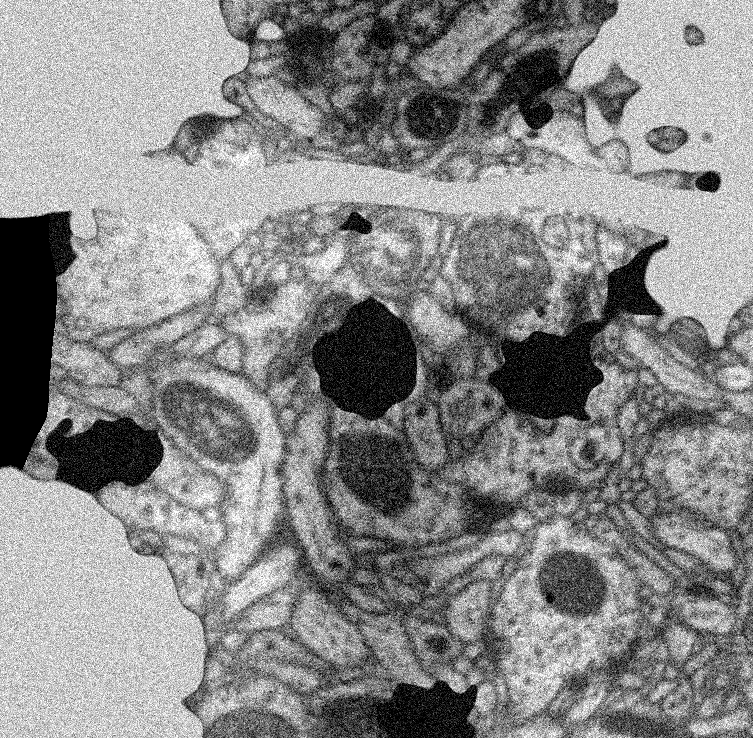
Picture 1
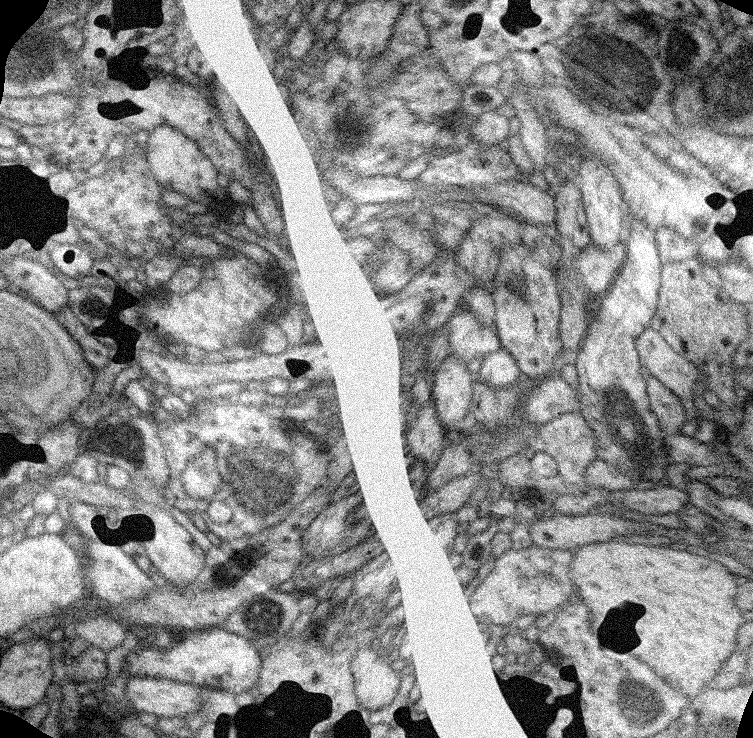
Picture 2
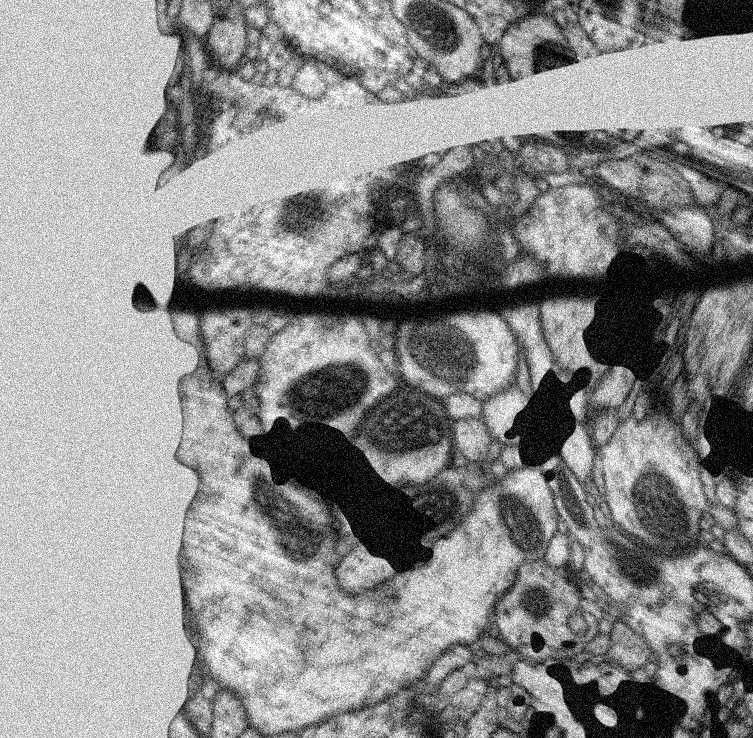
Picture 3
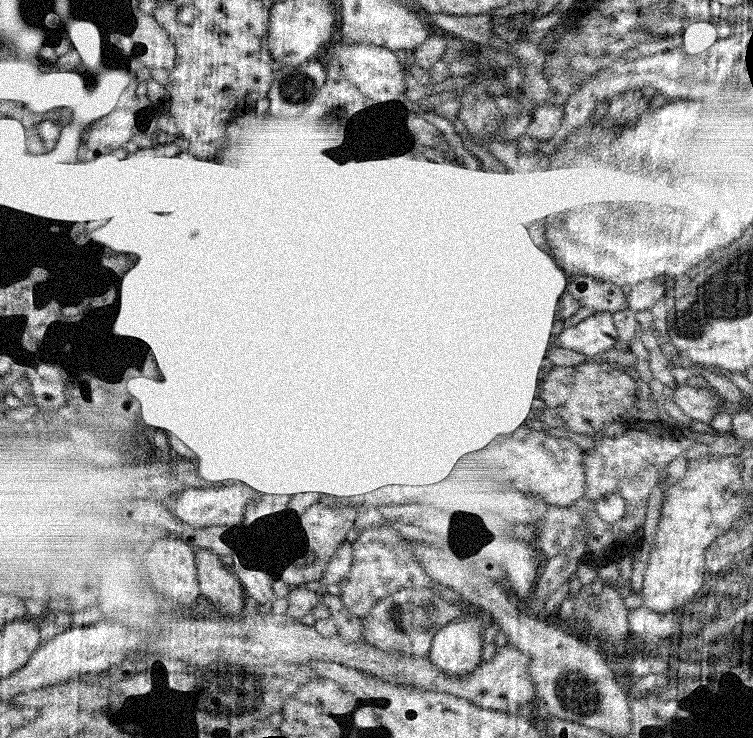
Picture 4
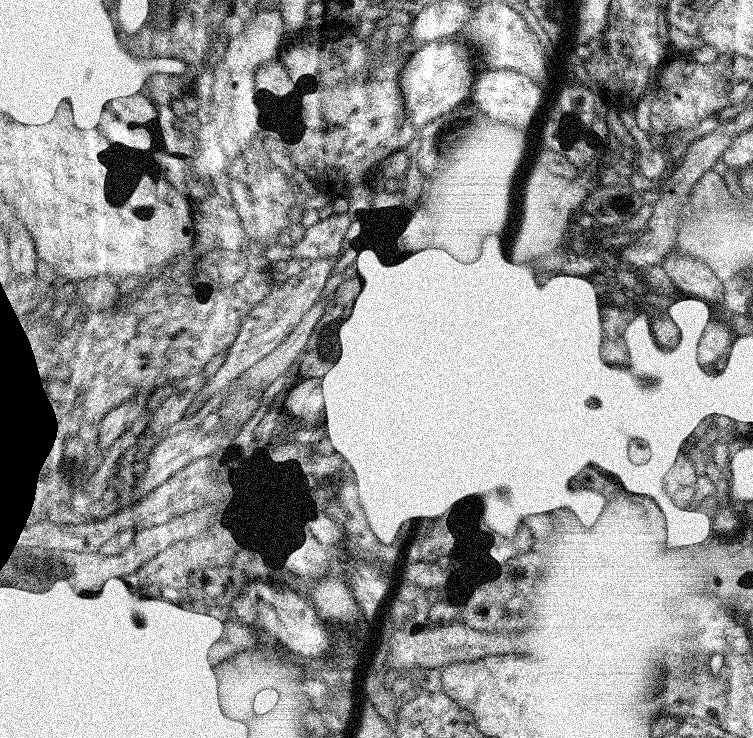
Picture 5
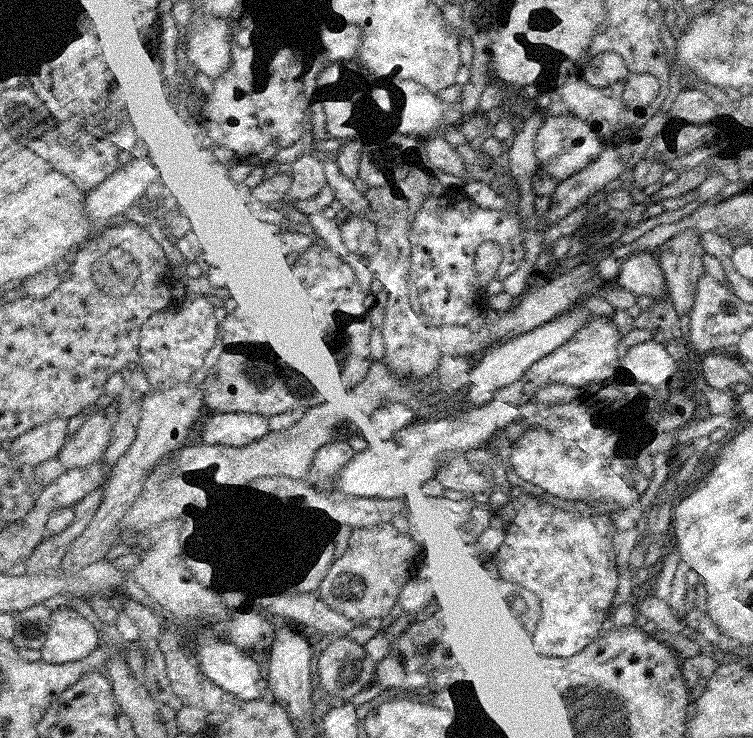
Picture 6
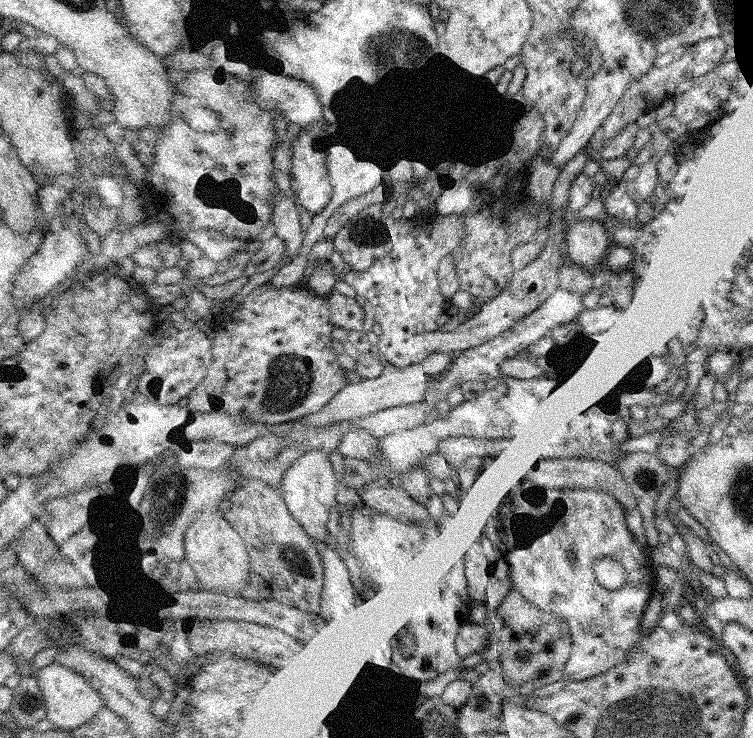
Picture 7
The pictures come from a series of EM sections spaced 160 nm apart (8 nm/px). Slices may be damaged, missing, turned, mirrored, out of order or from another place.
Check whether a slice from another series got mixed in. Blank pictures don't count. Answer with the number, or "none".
3

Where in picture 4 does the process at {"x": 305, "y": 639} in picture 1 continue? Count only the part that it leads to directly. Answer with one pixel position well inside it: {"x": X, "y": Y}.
{"x": 173, "y": 566}

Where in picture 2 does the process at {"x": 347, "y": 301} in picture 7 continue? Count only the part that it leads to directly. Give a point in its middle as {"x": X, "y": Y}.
{"x": 331, "y": 529}

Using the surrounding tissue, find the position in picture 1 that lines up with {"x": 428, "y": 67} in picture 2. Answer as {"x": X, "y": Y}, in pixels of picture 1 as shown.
{"x": 532, "y": 668}

